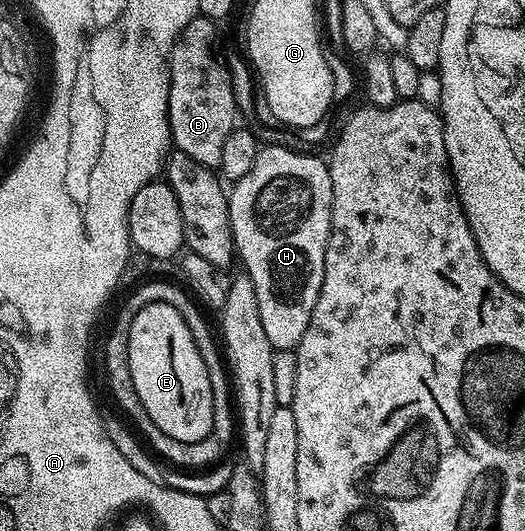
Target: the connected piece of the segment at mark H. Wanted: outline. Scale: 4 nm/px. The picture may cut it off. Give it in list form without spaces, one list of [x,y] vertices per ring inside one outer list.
[[[280,145],[261,148],[251,171],[231,186],[228,210],[236,257],[244,263],[246,276],[254,283],[266,339],[270,339],[273,350],[295,349],[302,335],[306,335],[306,323],[310,323],[314,303],[318,303],[322,291],[326,247],[332,233],[332,184],[327,164],[308,153],[295,153]]]

